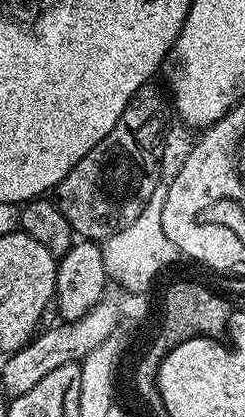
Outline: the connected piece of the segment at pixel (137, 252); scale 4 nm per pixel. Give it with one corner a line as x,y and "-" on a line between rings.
156,185
147,197
146,202
139,209
136,218
126,224
122,229
104,239
102,243
102,259
105,262
108,277
117,280
127,291
141,294
148,290
153,278
169,264
179,258
179,253
172,241
165,235
161,225
161,208
165,204
167,195
166,185

